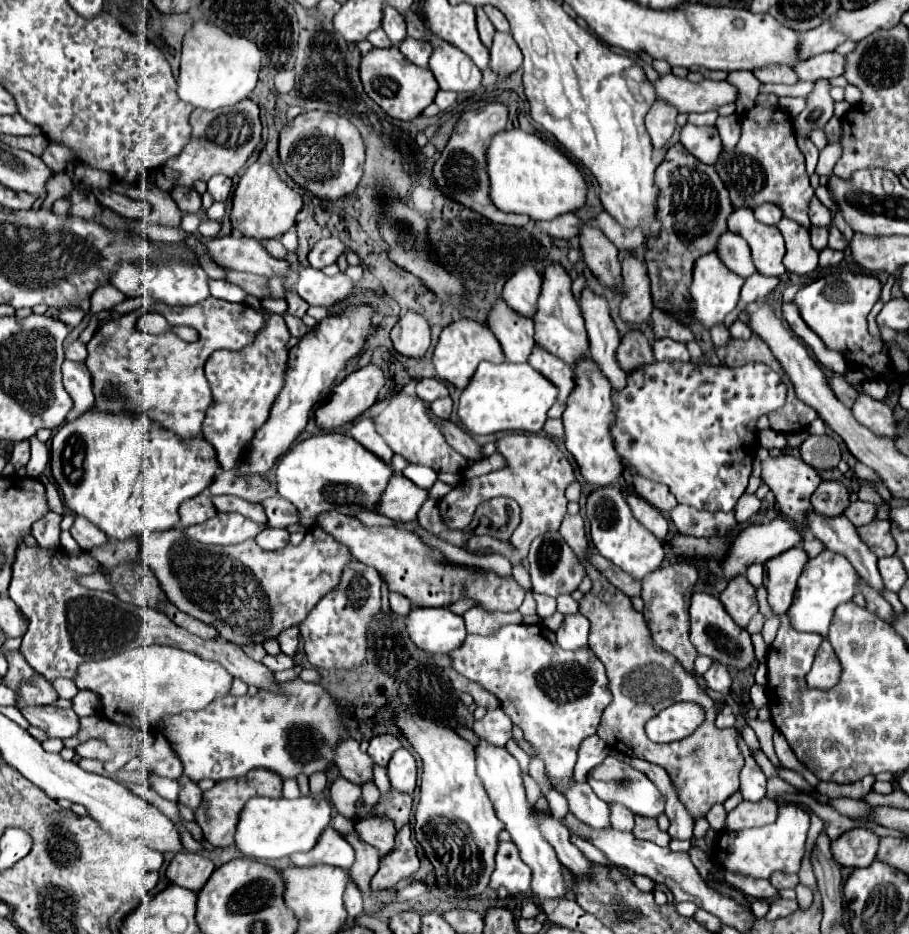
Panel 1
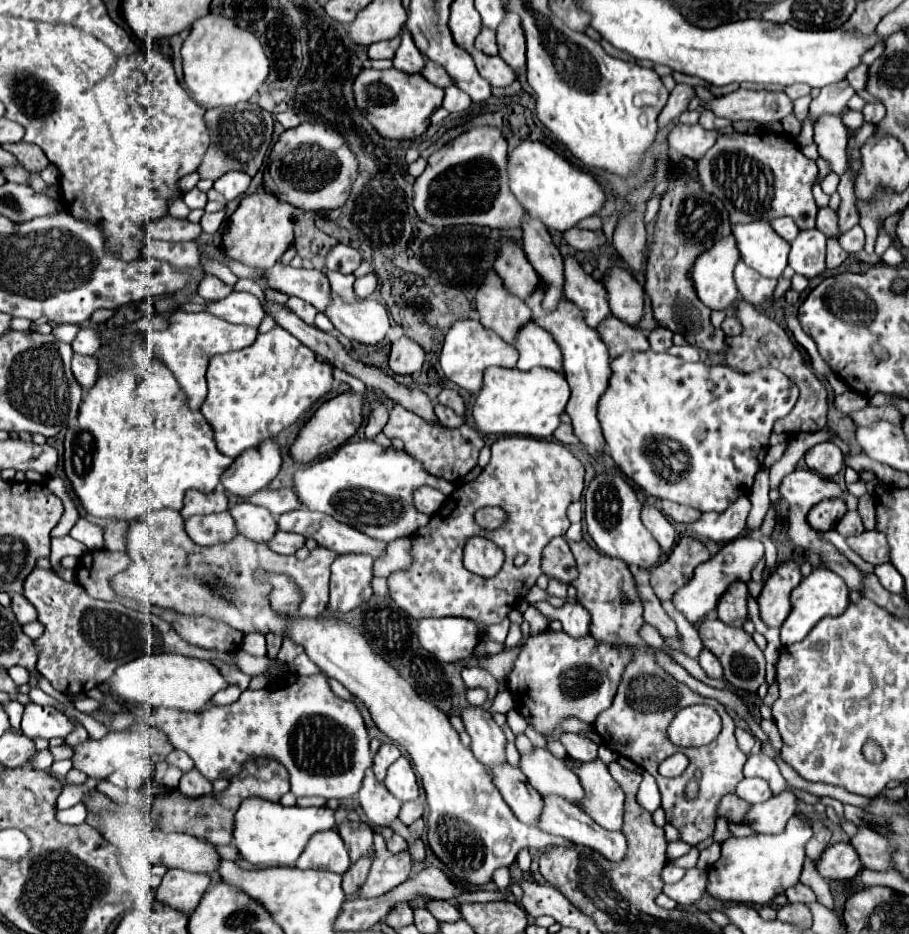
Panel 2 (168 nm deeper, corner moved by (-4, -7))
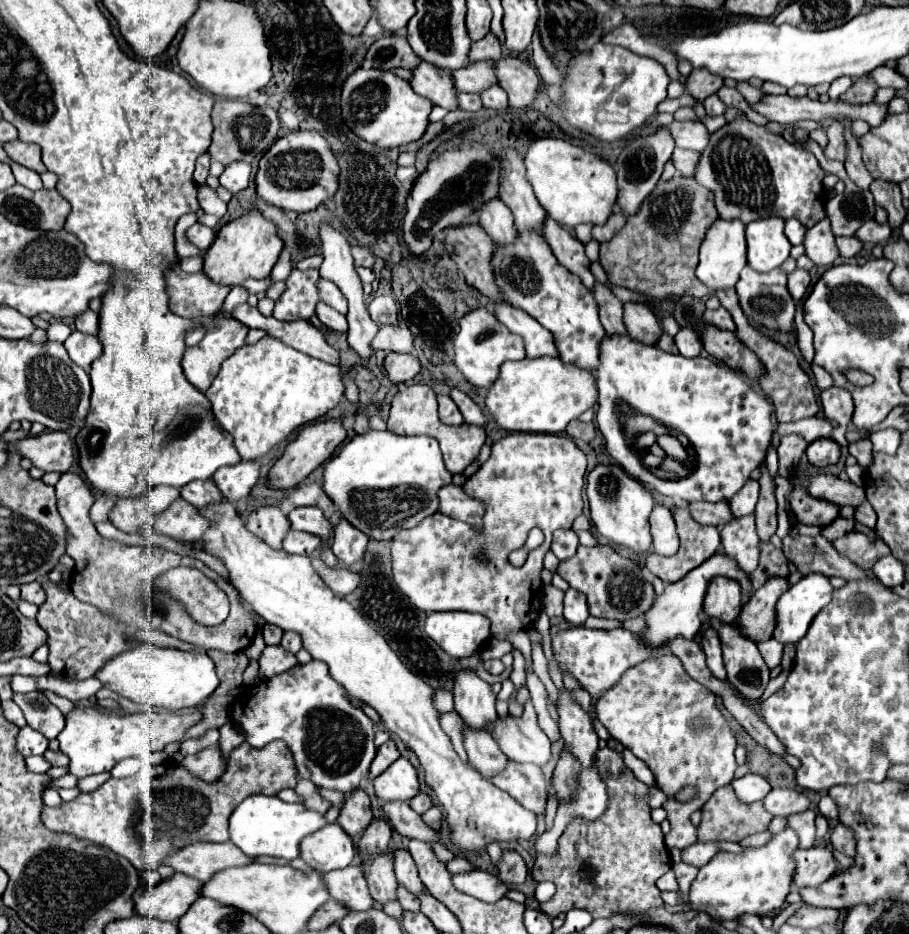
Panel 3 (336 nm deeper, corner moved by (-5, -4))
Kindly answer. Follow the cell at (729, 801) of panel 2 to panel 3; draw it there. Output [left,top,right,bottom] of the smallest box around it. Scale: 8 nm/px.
[698,786,774,842]

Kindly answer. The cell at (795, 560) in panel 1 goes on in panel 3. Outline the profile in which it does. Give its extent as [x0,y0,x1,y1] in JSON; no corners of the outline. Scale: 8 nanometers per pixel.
[736,578,788,644]

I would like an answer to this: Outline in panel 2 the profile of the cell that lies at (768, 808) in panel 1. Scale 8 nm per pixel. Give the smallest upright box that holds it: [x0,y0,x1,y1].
[745,791,797,835]

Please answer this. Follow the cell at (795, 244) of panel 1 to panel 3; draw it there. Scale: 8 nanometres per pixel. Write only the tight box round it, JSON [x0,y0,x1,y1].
[804,216,840,266]

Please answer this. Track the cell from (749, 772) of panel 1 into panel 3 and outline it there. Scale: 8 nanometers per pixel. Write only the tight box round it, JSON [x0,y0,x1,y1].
[732,774,772,804]

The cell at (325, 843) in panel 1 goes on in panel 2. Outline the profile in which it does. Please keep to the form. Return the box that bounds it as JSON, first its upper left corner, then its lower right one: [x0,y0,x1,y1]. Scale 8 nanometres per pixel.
[295,829,349,875]

